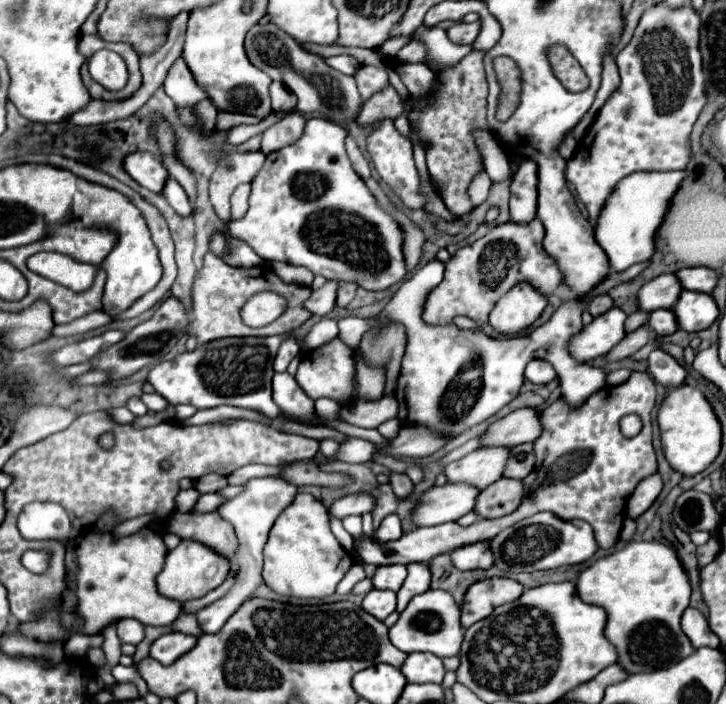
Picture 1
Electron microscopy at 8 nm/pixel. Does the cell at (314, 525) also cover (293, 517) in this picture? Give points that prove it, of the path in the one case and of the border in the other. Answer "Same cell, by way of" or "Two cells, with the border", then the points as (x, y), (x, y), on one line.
Same cell, by way of (305, 510)

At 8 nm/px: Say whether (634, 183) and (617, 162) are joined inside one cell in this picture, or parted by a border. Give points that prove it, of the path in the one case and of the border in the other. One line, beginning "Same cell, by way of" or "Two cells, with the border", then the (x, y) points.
Two cells, with the border (594, 227), (596, 227), (599, 212), (605, 205), (605, 200), (617, 185), (617, 182), (620, 182), (625, 176), (638, 171), (684, 170)

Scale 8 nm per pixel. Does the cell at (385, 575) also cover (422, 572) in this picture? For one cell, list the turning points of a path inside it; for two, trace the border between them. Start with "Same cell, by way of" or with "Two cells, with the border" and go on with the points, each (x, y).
Two cells, with the border (396, 593), (401, 589), (401, 586), (403, 585), (405, 578), (408, 576), (408, 570), (406, 565)

